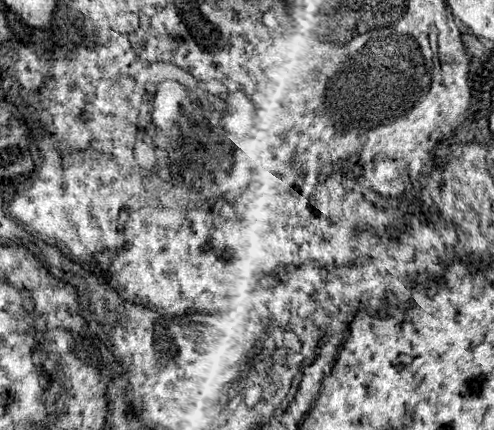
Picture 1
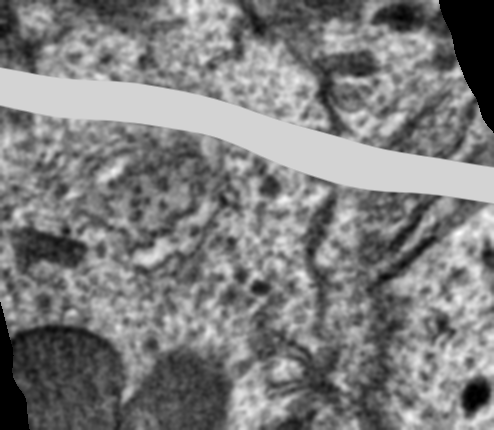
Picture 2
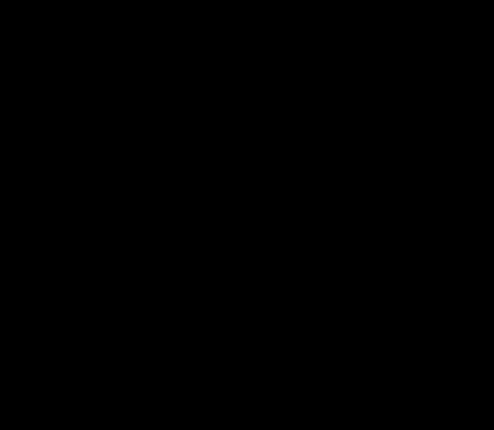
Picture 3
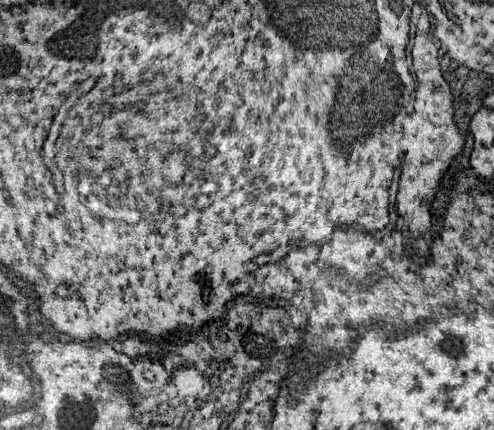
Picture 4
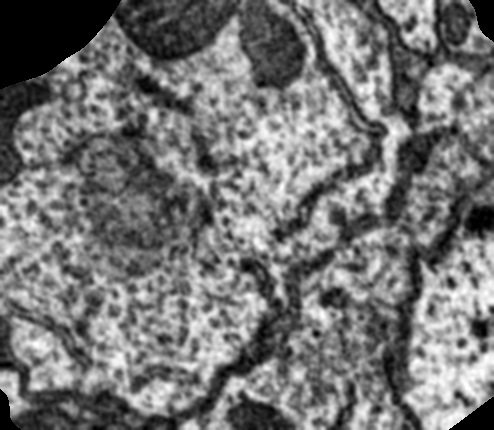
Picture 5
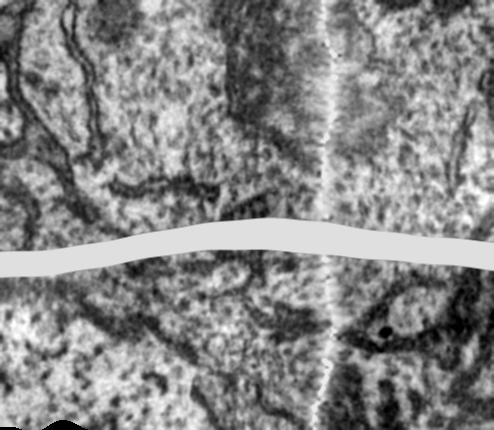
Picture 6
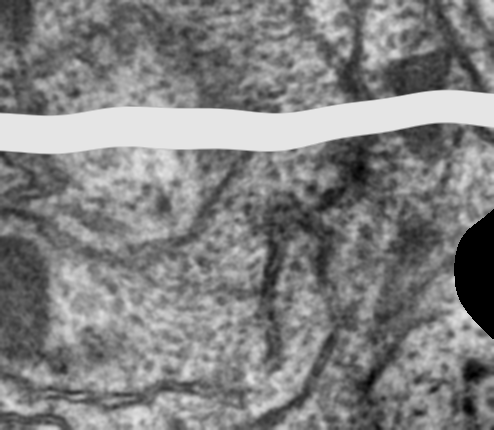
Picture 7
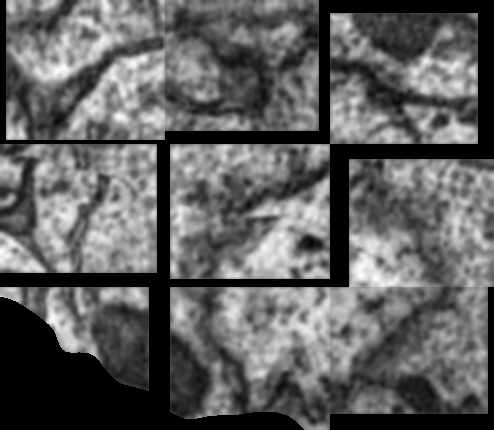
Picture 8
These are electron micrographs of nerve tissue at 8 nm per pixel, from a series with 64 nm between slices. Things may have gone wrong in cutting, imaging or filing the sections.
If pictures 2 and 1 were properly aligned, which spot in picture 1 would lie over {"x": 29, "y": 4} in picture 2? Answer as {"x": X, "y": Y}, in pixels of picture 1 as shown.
{"x": 11, "y": 62}

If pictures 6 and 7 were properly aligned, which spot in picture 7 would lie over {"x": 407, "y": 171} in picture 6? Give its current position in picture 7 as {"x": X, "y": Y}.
{"x": 211, "y": 31}

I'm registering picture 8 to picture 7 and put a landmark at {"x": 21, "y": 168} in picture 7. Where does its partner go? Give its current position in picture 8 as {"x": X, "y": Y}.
{"x": 301, "y": 399}

